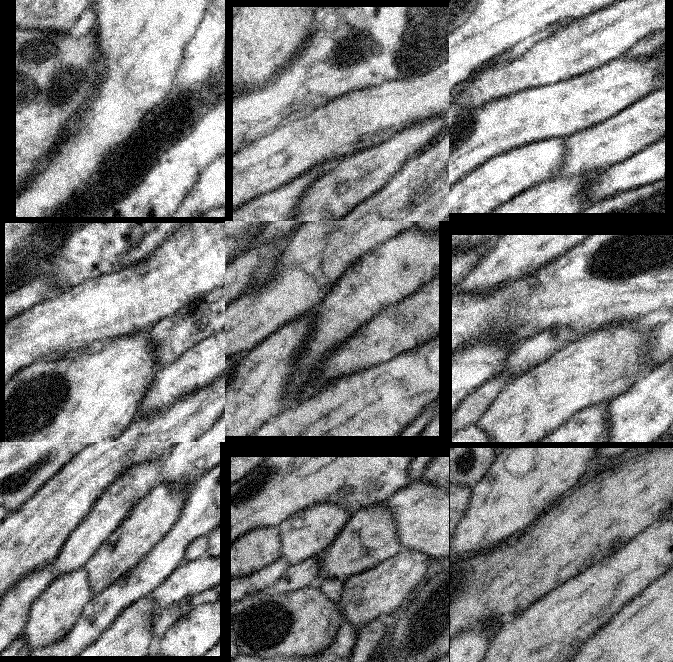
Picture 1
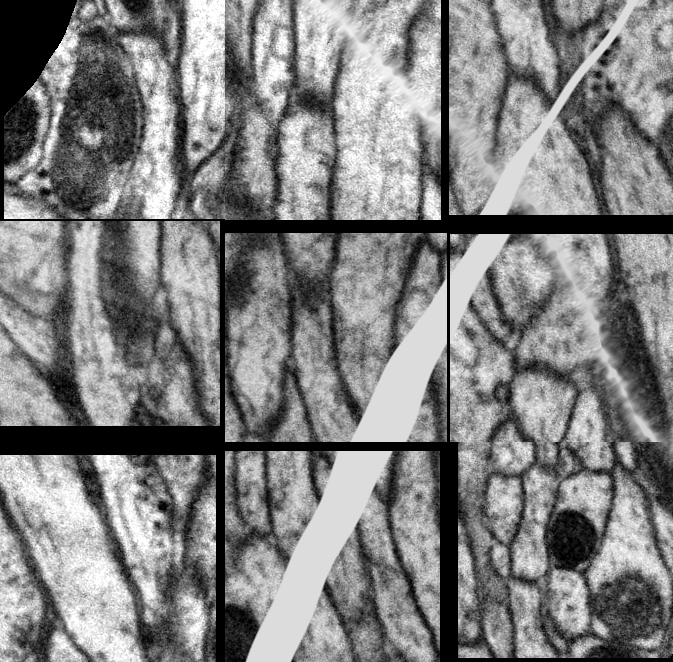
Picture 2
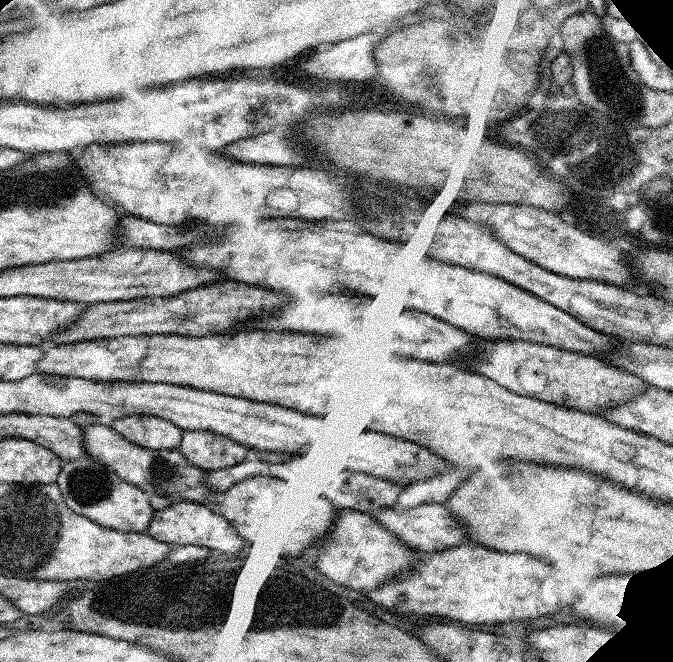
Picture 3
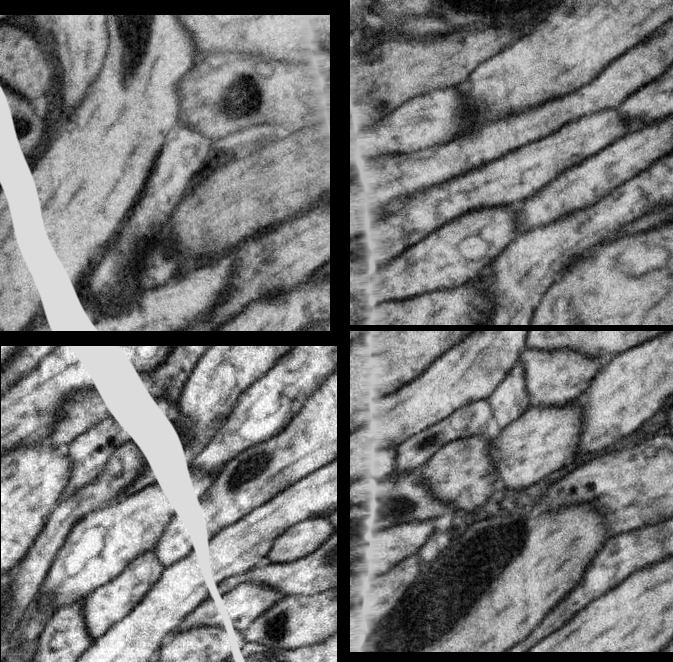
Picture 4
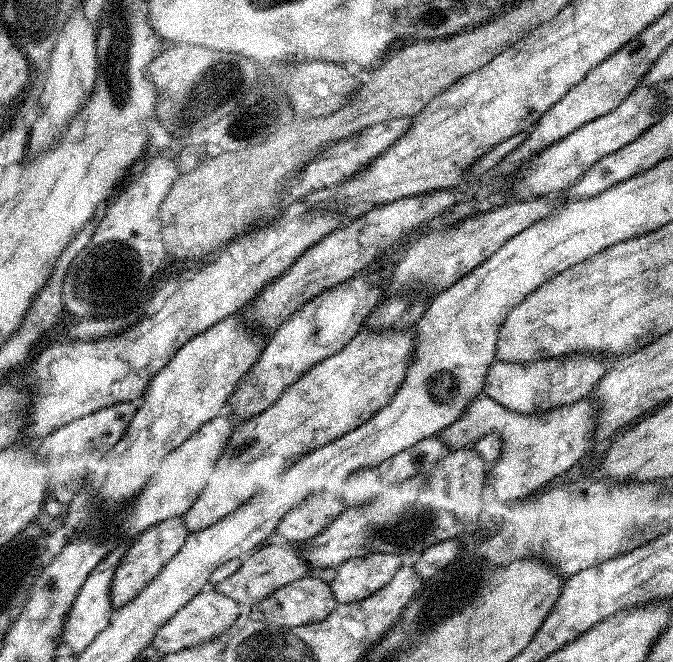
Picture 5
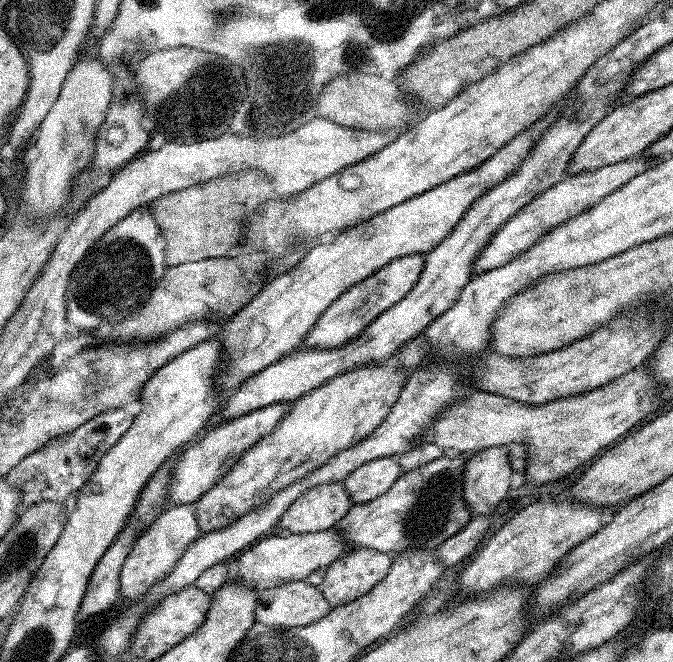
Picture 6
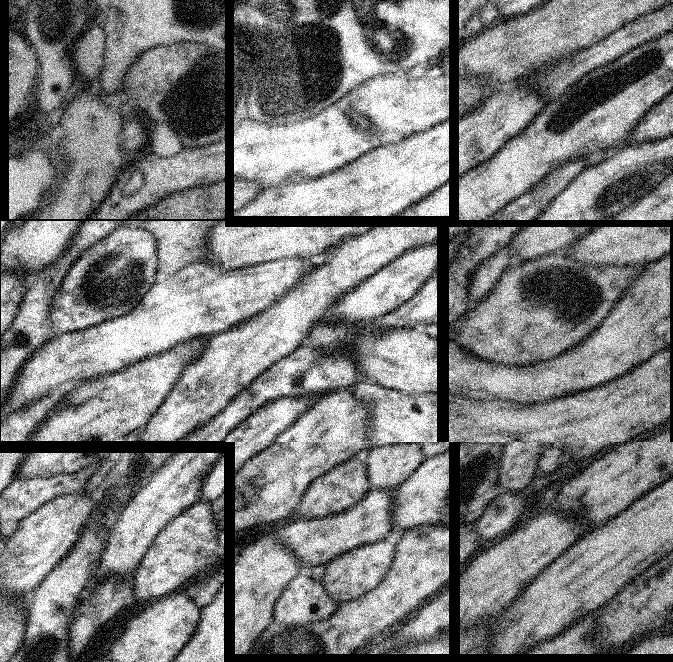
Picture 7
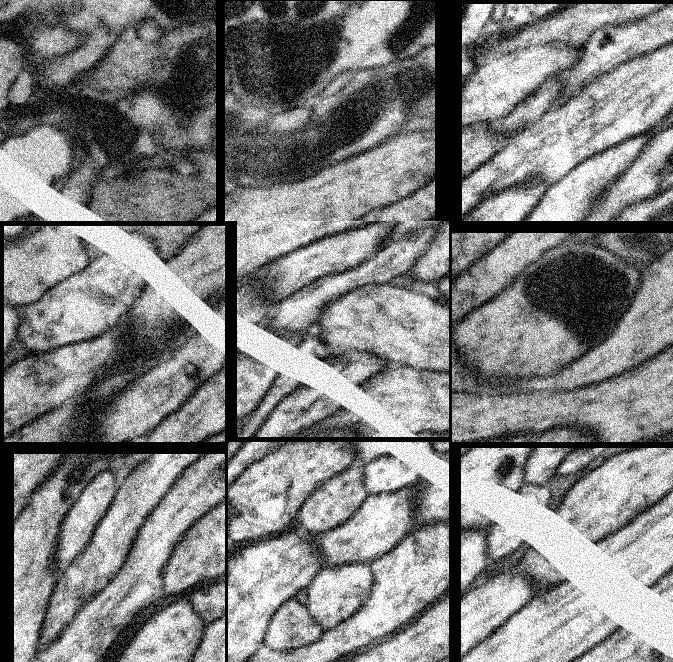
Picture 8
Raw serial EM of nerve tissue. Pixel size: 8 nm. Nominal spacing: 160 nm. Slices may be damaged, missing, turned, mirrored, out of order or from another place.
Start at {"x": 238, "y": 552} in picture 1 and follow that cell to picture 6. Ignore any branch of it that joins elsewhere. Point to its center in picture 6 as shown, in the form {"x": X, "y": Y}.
{"x": 322, "y": 508}

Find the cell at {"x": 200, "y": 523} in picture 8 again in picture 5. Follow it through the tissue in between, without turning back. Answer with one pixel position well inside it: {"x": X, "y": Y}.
{"x": 157, "y": 546}

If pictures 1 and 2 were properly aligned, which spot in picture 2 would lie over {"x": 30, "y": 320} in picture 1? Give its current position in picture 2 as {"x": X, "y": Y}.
{"x": 162, "y": 611}

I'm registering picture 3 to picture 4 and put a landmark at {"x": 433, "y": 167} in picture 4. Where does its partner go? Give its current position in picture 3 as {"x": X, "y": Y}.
{"x": 488, "y": 271}

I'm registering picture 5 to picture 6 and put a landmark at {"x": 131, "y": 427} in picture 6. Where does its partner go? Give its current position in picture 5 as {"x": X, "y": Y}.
{"x": 125, "y": 427}

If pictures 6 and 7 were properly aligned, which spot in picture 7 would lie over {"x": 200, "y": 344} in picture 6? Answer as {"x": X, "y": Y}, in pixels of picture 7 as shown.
{"x": 201, "y": 344}

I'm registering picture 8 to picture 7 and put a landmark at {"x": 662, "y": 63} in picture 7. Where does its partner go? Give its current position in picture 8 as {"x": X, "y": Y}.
{"x": 671, "y": 61}

